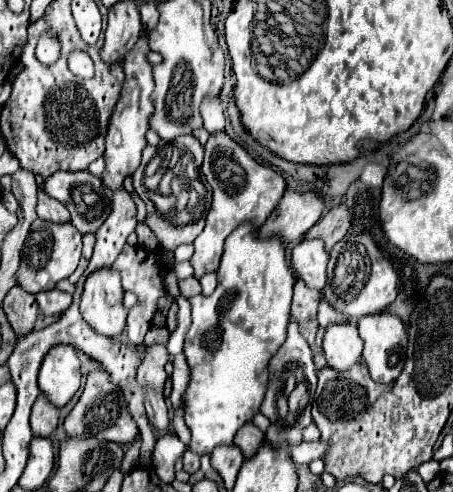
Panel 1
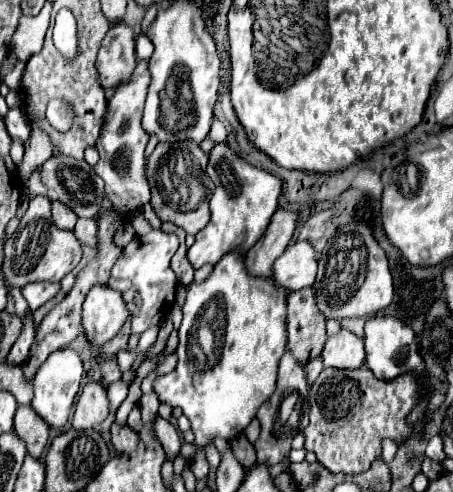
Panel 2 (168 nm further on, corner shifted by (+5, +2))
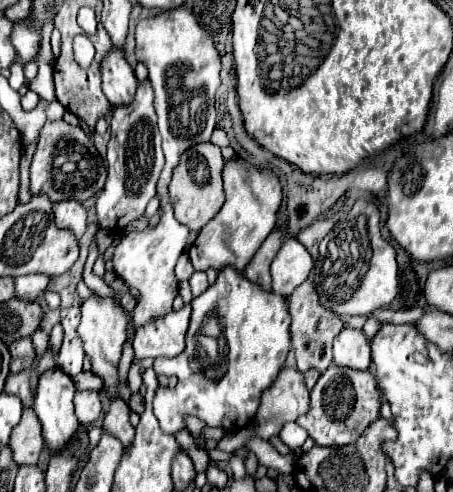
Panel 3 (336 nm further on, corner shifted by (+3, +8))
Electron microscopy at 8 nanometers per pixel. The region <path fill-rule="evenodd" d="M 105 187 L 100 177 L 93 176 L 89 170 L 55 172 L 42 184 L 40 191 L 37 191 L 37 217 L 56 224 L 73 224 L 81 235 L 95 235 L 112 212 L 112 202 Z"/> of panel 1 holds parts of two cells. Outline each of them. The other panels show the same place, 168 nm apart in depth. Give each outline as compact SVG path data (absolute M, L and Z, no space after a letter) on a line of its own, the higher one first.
M89 170L55 172L41 186L47 195L67 207L67 211L70 212L70 224L73 224L73 227L77 228L81 235L95 235L104 224L104 220L110 216L112 202L105 192L105 187L100 177L93 176Z
M42 188L37 191L36 214L41 220L56 224L70 223L70 212L67 207L58 200L54 200Z

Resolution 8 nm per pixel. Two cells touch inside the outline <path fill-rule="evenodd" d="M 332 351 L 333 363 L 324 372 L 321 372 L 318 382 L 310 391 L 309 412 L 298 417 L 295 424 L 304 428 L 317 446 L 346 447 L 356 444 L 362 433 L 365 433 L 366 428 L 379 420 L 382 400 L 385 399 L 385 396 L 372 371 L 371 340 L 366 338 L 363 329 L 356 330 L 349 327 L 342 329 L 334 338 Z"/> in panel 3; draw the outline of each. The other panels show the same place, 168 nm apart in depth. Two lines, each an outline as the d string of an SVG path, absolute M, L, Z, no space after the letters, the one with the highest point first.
M345 327L334 338L333 364L354 370L372 369L371 340L366 338L363 329Z
M333 363L321 372L310 391L310 408L295 424L306 430L317 446L346 447L356 444L370 424L379 420L384 393L375 380L372 369L360 371L336 366Z

